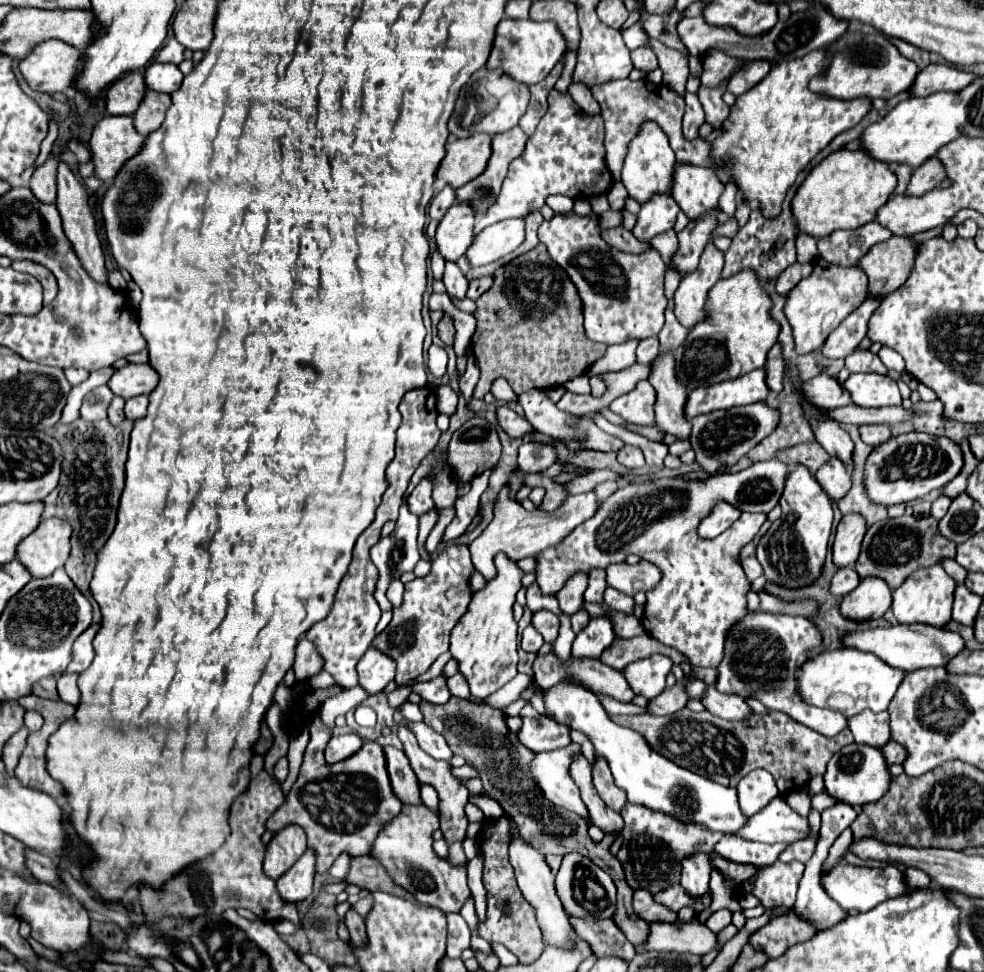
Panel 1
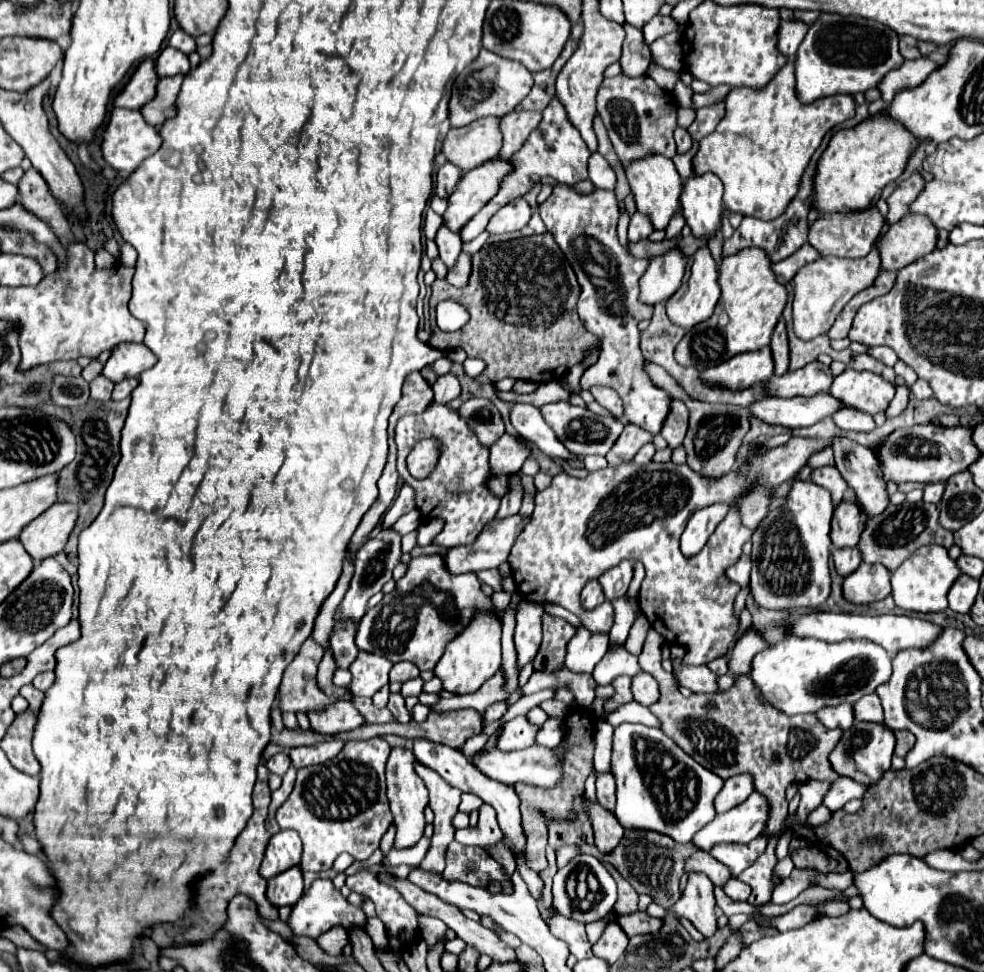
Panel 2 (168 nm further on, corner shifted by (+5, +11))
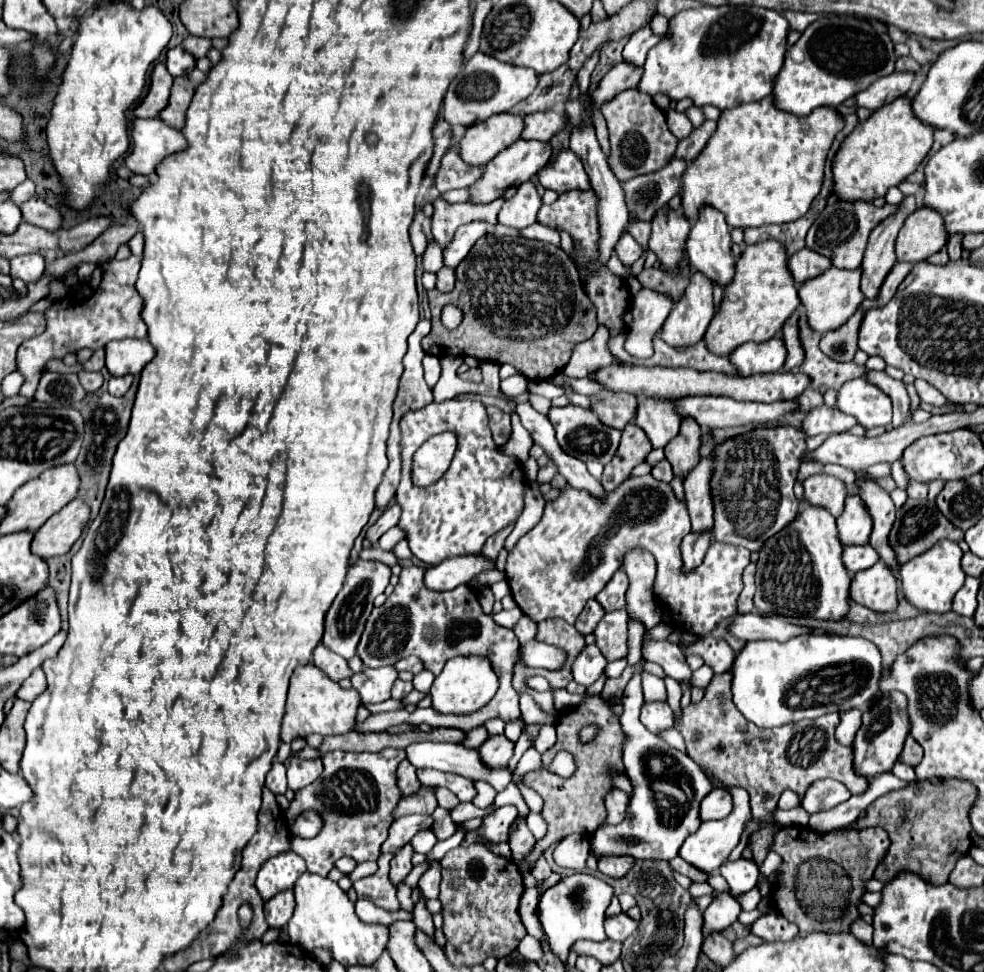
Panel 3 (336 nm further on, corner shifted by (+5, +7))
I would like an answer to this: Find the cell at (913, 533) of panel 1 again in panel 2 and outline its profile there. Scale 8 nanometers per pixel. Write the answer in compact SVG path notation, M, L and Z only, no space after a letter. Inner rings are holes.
M904 502L900 506L890 504L880 516L870 518L866 522L866 528L864 528L860 544L858 544L864 562L870 562L870 564L878 562L878 564L884 564L890 572L894 572L920 546L940 544L944 548L950 548L954 544L952 532L938 524L938 514L940 514L940 510L936 504L926 504L926 502L916 502L916 504Z

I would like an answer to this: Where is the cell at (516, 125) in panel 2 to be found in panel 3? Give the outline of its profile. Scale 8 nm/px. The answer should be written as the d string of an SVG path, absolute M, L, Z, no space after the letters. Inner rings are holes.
M554 110L534 112L524 116L524 130L522 140L542 140L548 142L566 122L566 114L558 114Z

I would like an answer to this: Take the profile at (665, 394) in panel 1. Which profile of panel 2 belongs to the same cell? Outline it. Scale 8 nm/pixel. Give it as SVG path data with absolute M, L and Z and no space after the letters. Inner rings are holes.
M672 400L672 412L666 418L666 424L662 428L662 438L666 438L668 448L678 448L686 436L688 430L688 408L682 400Z

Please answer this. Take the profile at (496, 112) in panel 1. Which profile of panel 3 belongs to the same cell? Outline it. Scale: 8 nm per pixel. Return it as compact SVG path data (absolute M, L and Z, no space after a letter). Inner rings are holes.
M476 52L464 68L458 72L458 76L452 80L446 96L444 96L444 110L442 116L450 126L472 126L476 122L484 122L486 118L508 112L512 106L528 98L538 82L538 74L530 68L512 66L506 62L500 62L496 58L490 58L482 52Z

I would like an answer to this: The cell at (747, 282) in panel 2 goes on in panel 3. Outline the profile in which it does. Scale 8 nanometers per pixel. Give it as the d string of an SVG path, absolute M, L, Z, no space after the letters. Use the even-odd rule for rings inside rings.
M766 240L762 244L746 246L736 262L732 282L724 286L722 304L702 340L712 354L730 356L740 344L766 342L774 338L782 330L786 318L798 308L798 304L798 290L786 268L786 254L782 244L776 240Z

